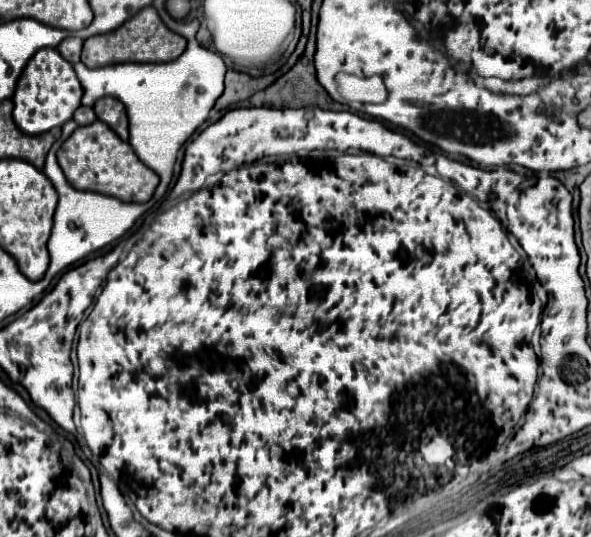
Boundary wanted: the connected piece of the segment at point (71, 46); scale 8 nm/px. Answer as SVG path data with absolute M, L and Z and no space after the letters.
M66 38L64 42L60 42L58 50L60 50L60 54L62 54L70 64L76 64L76 62L80 62L82 40L80 40L80 38Z

